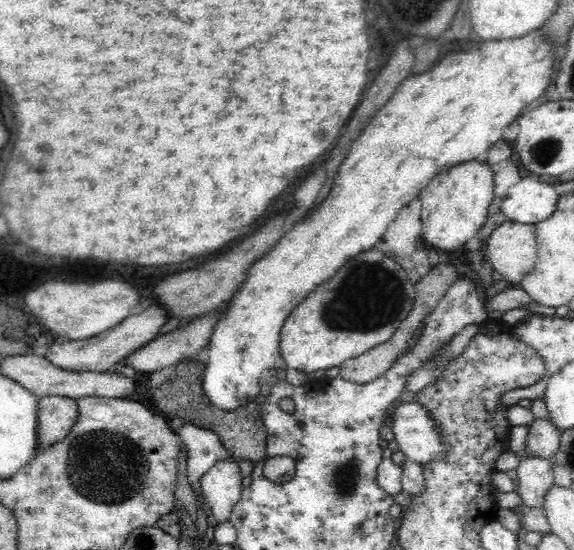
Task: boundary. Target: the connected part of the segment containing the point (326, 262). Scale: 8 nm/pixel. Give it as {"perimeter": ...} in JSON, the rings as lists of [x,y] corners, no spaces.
{"perimeter":[[[540,30],[518,39],[480,42],[479,45],[477,53],[446,56],[425,70],[427,73],[413,73],[404,79],[391,101],[371,119],[367,129],[353,143],[327,197],[315,207],[315,211],[288,228],[269,253],[249,265],[241,287],[233,293],[220,320],[214,323],[206,345],[208,360],[203,370],[201,392],[211,405],[222,412],[237,411],[241,399],[260,396],[264,375],[288,369],[280,350],[281,329],[296,309],[295,305],[299,306],[305,297],[309,298],[325,281],[332,279],[349,259],[373,250],[385,236],[389,223],[396,221],[401,209],[420,197],[421,191],[437,173],[481,158],[496,141],[501,140],[501,131],[518,116],[519,111],[541,97],[554,70],[553,44],[547,37],[542,37]]]}

